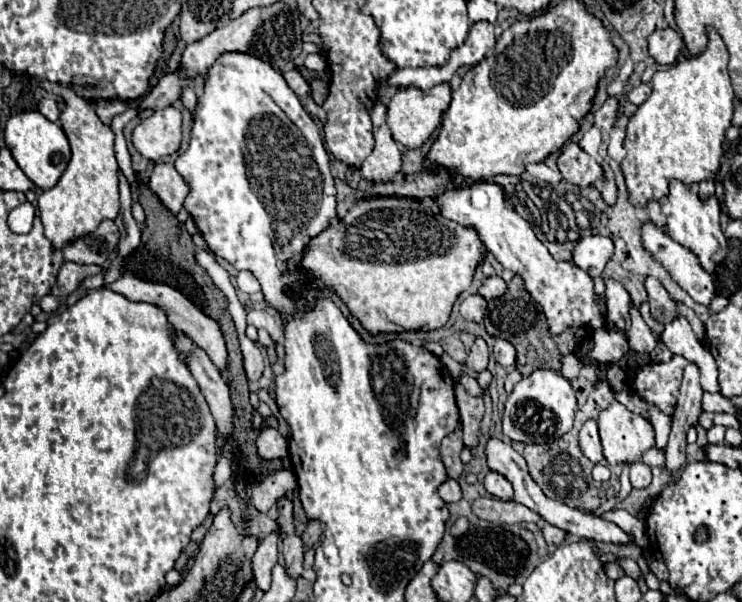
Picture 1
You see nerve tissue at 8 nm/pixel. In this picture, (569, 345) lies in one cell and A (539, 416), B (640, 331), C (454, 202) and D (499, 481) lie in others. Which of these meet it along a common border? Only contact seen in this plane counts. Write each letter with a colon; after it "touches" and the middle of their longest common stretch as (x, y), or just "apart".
A: touches (542, 369)
B: apart
C: touches (540, 307)
D: apart

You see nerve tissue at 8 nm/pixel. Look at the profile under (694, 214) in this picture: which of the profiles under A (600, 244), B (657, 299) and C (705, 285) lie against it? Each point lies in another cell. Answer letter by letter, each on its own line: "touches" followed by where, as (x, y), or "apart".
A: apart
B: apart
C: touches (691, 252)

